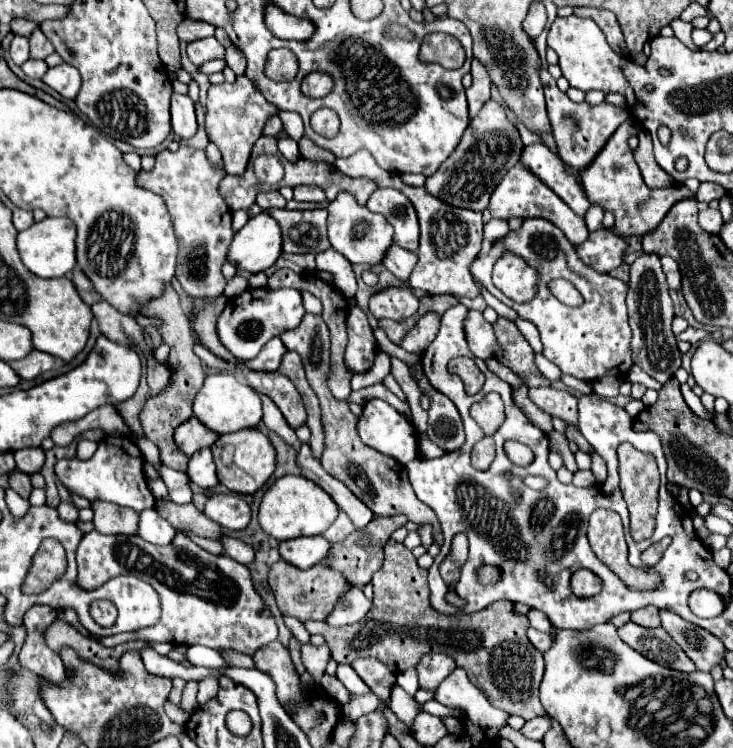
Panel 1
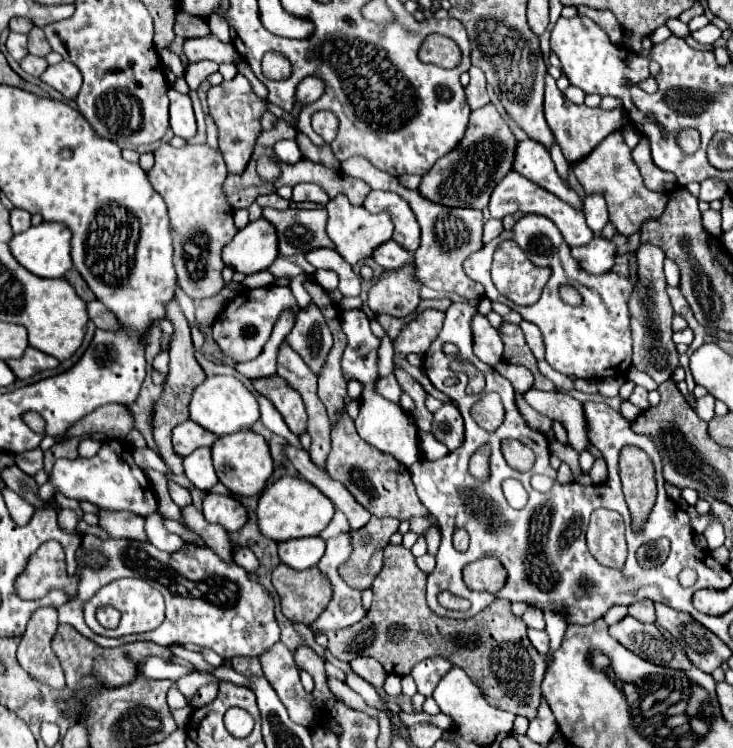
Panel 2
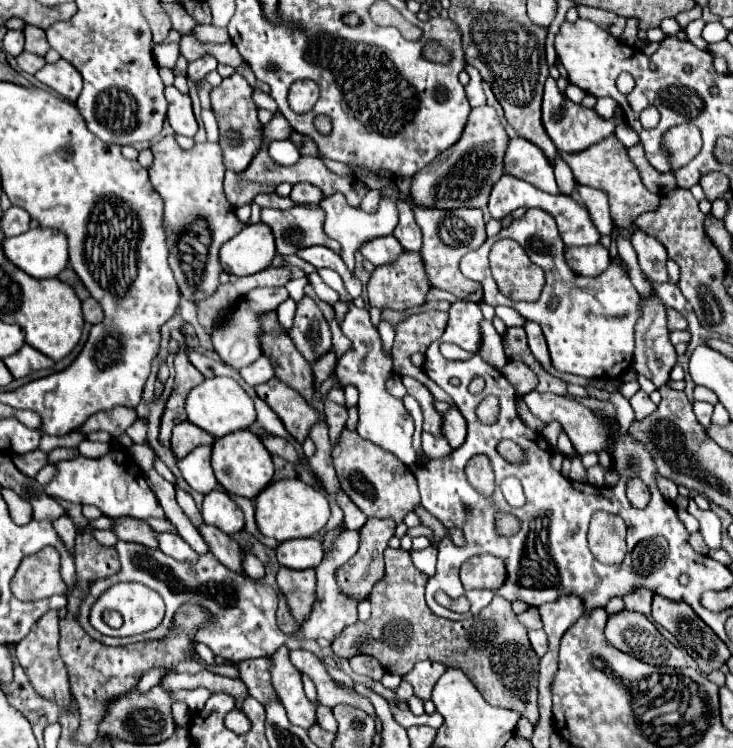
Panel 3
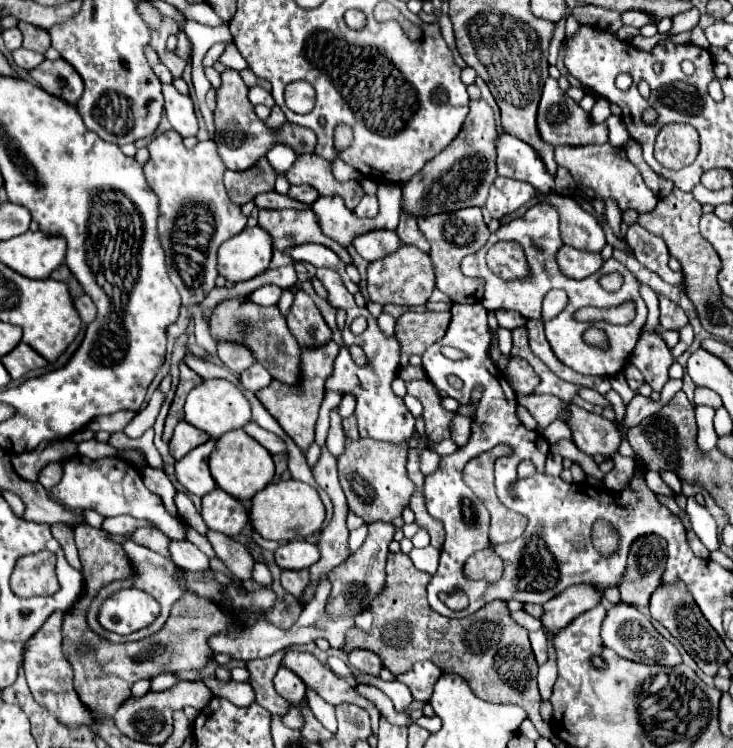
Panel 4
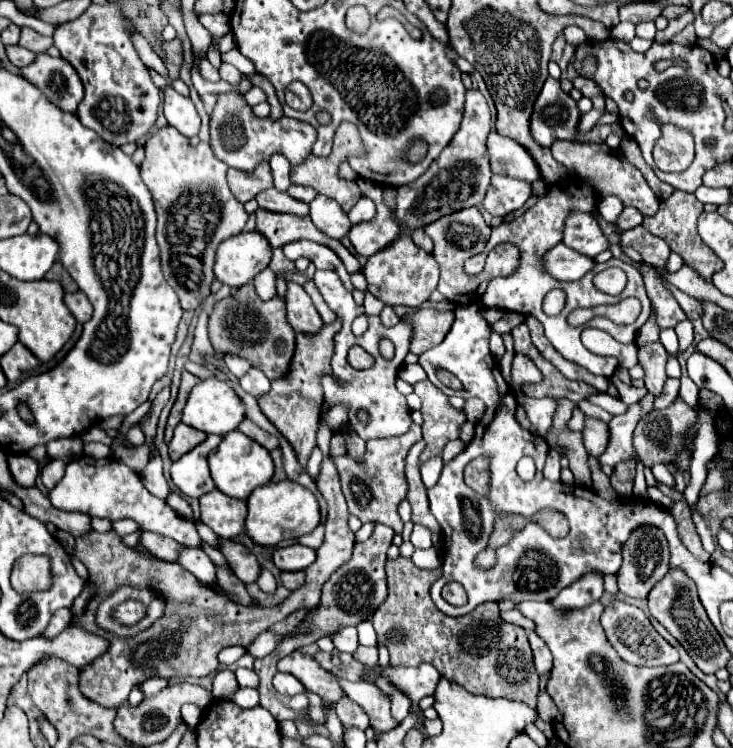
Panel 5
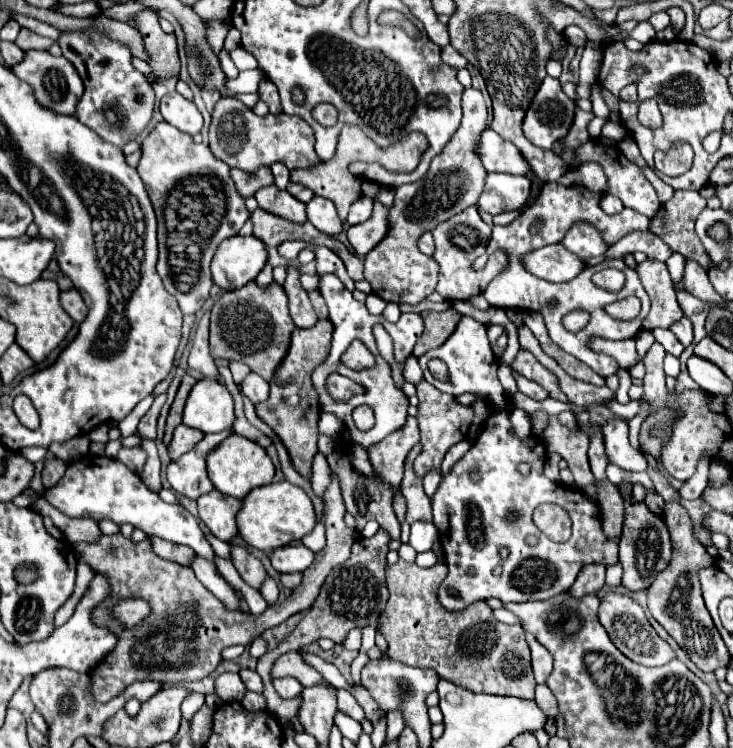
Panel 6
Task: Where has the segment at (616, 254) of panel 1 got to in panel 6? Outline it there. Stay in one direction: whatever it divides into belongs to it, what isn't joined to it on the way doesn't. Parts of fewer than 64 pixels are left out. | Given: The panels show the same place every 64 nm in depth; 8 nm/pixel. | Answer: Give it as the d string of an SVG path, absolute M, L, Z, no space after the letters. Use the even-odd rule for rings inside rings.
M562 244L532 250L522 258L522 264L530 274L548 282L568 282L584 268L584 262L566 252Z

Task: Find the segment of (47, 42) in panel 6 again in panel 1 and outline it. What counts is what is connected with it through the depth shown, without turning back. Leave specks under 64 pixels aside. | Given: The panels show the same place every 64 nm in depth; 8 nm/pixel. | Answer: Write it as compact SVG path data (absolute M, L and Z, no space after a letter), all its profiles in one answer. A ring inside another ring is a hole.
M36 28L32 34L30 34L30 58L46 58L48 54L52 54L54 48L52 44L48 42L48 38L42 34L40 28Z

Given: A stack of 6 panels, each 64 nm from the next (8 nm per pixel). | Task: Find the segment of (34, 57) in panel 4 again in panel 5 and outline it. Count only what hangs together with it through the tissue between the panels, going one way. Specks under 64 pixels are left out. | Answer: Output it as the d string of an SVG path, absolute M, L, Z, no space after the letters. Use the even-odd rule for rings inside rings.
M6 46L6 54L8 54L8 60L18 68L22 68L24 64L30 64L34 60L34 52L24 50L20 46Z

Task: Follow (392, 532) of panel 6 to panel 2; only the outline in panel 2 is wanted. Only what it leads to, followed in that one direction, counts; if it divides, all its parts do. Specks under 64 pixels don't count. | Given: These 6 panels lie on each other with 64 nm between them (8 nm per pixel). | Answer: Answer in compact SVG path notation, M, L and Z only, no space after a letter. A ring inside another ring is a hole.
M344 414L342 420L332 428L332 452L328 456L326 470L332 478L342 482L354 496L354 500L362 504L372 516L390 516L398 520L410 520L412 516L428 516L428 510L418 500L408 468L404 468L404 464L400 464L394 456L388 456L364 442L358 436L354 422L348 414Z

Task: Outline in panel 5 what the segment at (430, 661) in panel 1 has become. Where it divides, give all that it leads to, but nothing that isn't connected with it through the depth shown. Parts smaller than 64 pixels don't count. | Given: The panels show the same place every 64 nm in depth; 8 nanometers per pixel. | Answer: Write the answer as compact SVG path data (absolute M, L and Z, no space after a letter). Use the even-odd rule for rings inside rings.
M376 664L374 668L364 668L364 676L382 676L388 678L392 682L392 686L396 686L404 696L408 696L410 700L410 712L414 712L418 716L418 730L424 732L424 716L422 710L418 708L420 700L428 694L432 694L436 690L436 684L440 680L440 674L434 666L430 664L420 664L416 668L404 668L404 666L386 666L382 668L380 664Z

